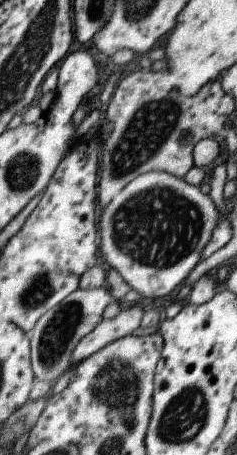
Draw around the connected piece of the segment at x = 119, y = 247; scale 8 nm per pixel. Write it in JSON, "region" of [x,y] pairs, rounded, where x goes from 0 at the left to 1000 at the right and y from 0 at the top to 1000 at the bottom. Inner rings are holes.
{"region":[[[637,376],[544,398],[435,455],[422,473],[409,543],[430,569],[489,593],[515,613],[599,653],[641,653],[667,666],[675,653],[709,648],[743,626],[772,622],[793,596],[827,582],[844,552],[882,527],[886,512],[920,486],[903,444],[844,422],[840,409],[806,409],[772,391],[709,378]]]}

